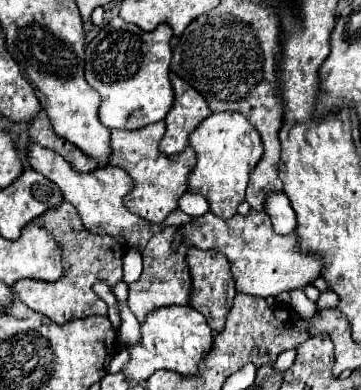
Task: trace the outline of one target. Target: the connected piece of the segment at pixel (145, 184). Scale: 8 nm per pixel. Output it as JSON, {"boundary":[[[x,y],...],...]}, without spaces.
{"boundary":[[[155,122],[139,130],[113,130],[111,132],[109,164],[123,168],[133,180],[133,190],[123,198],[125,208],[153,224],[161,224],[167,218],[167,214],[177,208],[179,196],[187,190],[187,176],[197,162],[195,150],[189,146],[187,150],[173,154],[173,156],[161,154],[159,142],[163,134],[165,134],[165,122]]]}

